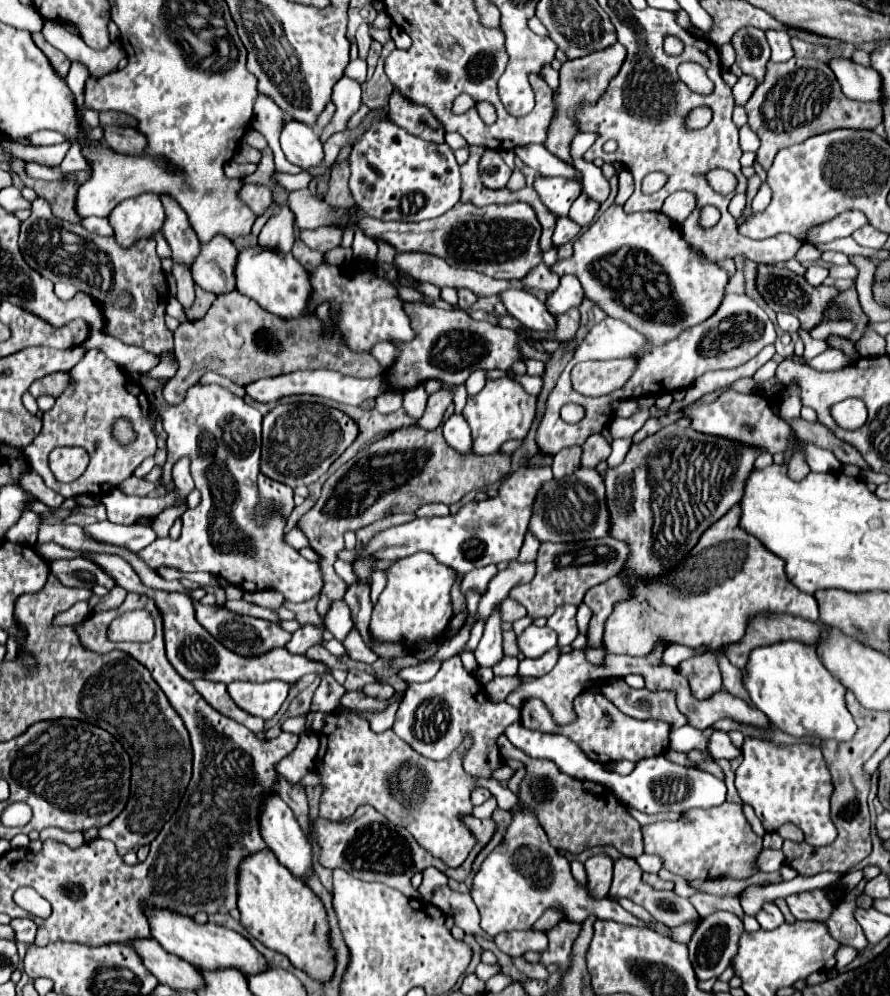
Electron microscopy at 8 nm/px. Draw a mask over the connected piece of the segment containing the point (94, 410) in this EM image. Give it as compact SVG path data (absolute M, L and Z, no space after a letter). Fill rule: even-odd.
M97 330L89 332L89 338L83 342L83 346L97 348L97 350L87 350L83 360L75 368L71 368L69 388L57 398L55 406L43 414L43 424L39 436L36 436L35 440L23 450L31 468L43 478L44 483L65 498L75 496L75 494L93 494L93 496L107 494L107 490L111 490L119 482L127 480L133 474L133 470L139 466L141 460L155 454L155 436L147 422L147 410L149 410L147 394L139 386L131 384L127 380L127 376L123 374L123 370L143 374L159 362L157 356L153 356L151 352L133 348L133 346L125 346L117 338L105 336ZM99 388L103 388L103 392L99 392ZM141 404L143 404L143 412L141 412ZM117 416L127 416L133 422L133 426L137 430L137 440L133 446L121 448L119 444L115 444L111 440L109 426L111 426L113 418L117 418ZM63 444L83 446L91 456L91 462L89 462L87 470L83 472L83 476L79 476L79 480L69 482L69 484L58 482L47 466L49 452Z

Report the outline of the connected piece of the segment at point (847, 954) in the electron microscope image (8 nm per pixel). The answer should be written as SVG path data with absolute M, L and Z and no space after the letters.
M843 946L843 948L839 948L839 952L837 952L837 970L841 970L841 968L845 968L847 964L851 964L853 960L855 960L855 956L857 956L857 950L855 948L849 948L849 946Z

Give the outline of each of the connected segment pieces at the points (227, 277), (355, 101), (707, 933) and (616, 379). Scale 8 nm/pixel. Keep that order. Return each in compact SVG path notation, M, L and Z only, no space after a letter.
M215 236L211 242L201 244L201 254L191 266L197 286L215 296L235 290L235 260L239 250L225 236Z
M343 76L343 78L335 84L335 88L333 88L333 98L331 98L331 102L335 104L335 114L333 114L331 122L323 128L323 132L321 132L321 142L327 142L333 134L343 132L343 130L347 128L349 118L351 118L351 116L359 110L359 106L361 106L361 86L359 86L355 80Z
M717 910L705 918L699 920L695 928L695 936L691 936L687 948L689 948L689 960L693 964L693 970L699 980L707 978L719 978L721 972L731 964L735 958L735 952L739 950L739 936L743 932L743 922L731 912Z
M637 356L625 360L611 360L605 368L605 362L581 362L573 368L571 380L573 388L585 396L601 396L611 390L619 390L631 376L637 366Z

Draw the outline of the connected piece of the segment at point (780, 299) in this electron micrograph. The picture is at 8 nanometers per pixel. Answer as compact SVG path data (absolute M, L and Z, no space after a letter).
M765 264L759 266L759 272L757 272L757 290L763 294L765 302L769 304L773 312L795 314L803 330L811 330L813 326L817 326L823 320L823 310L827 308L827 304L833 302L839 294L835 288L829 288L823 284L811 286L805 282L803 276L795 276L787 268L775 268L775 266L765 266Z

